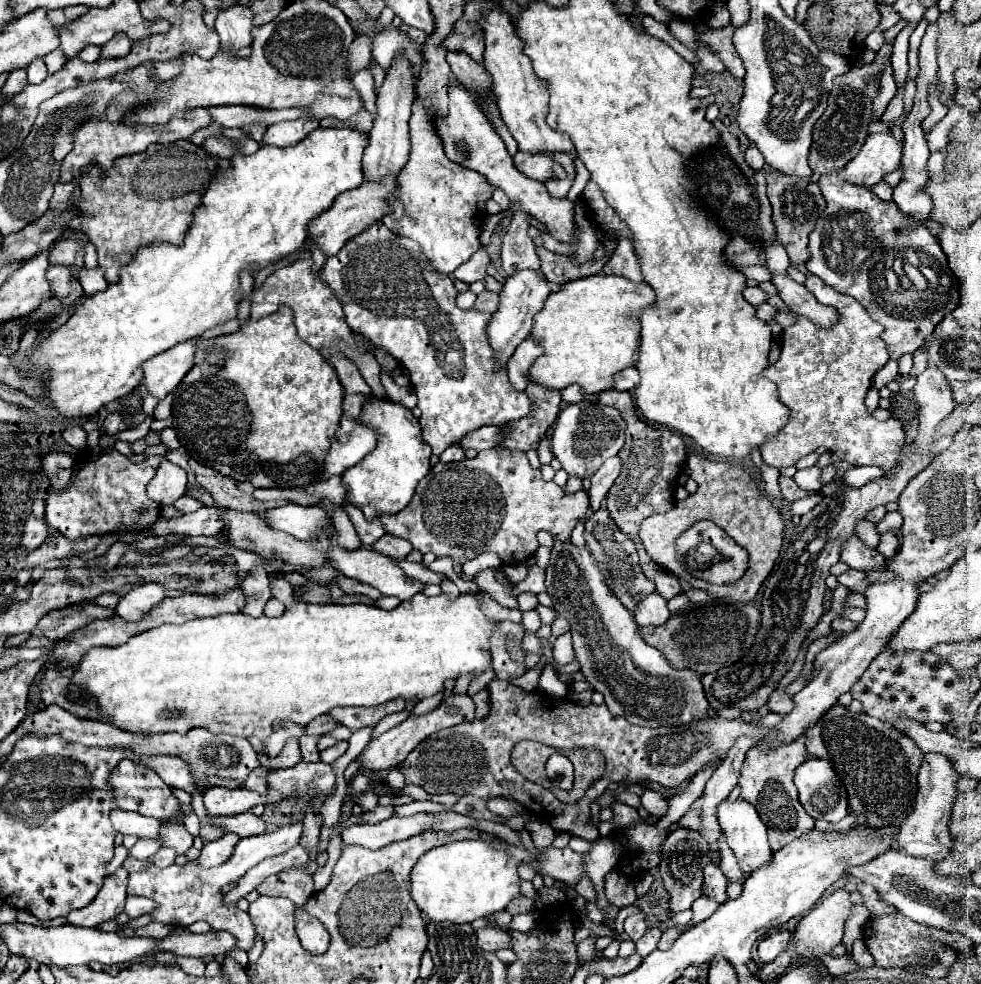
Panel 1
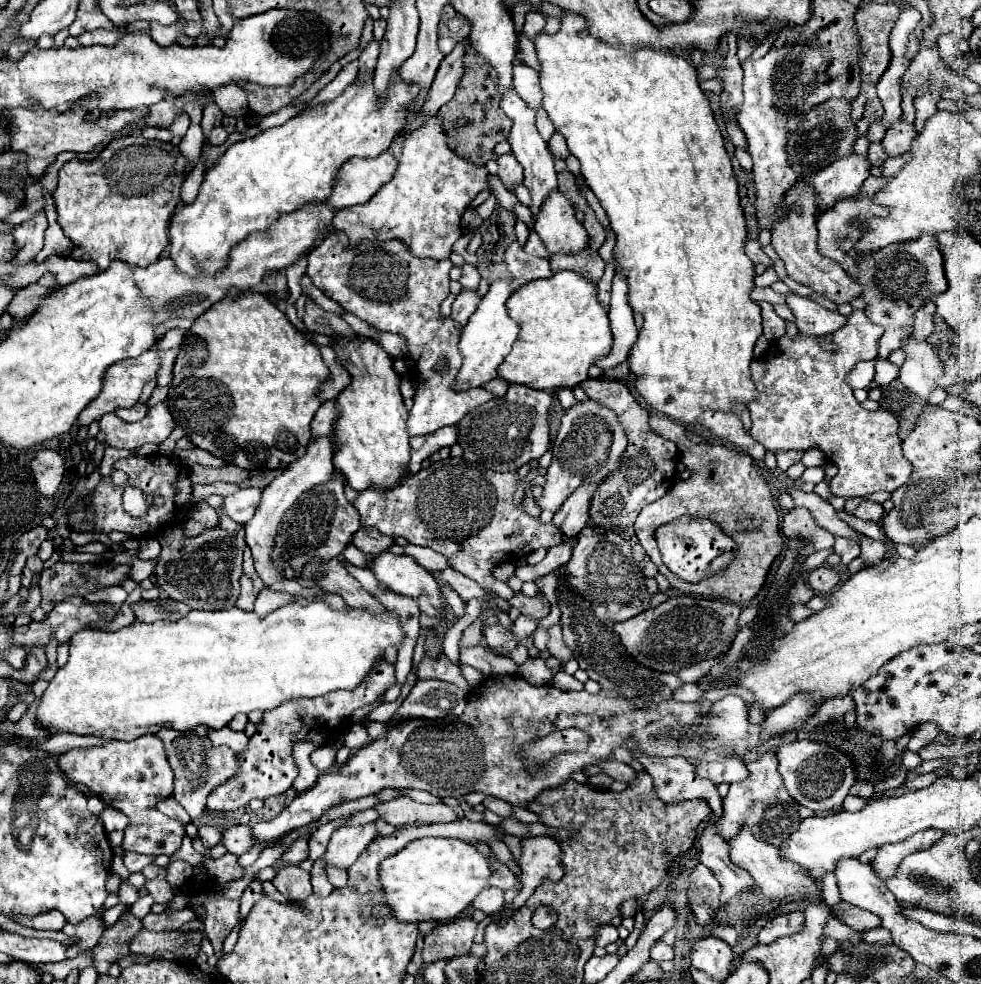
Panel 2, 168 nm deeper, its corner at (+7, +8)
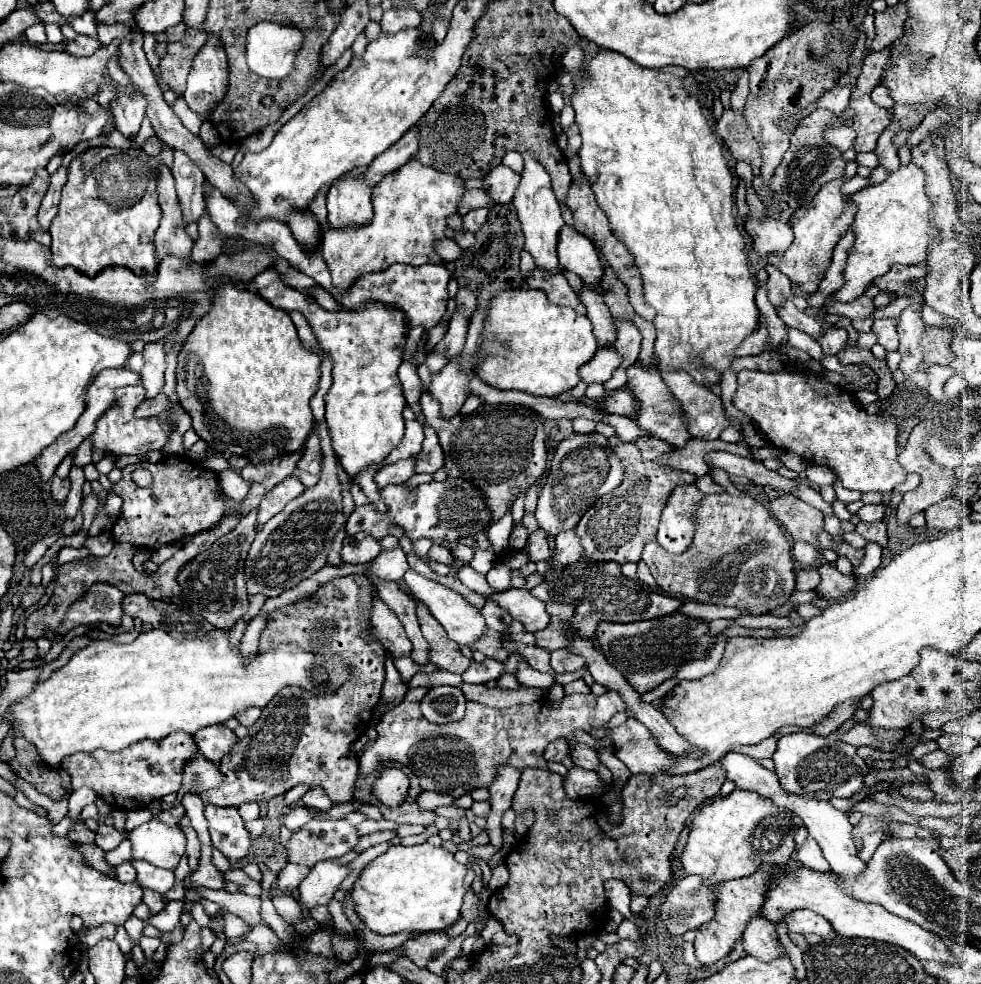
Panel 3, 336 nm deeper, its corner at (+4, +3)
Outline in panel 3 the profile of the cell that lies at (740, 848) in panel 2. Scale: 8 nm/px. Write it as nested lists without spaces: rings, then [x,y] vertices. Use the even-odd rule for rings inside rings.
[[[794,863],[784,865],[784,869],[780,869],[780,877],[778,883],[772,885],[772,889],[768,891],[764,909],[762,909],[762,917],[768,919],[770,923],[778,923],[784,915],[788,915],[790,911],[796,909],[812,909],[818,915],[824,915],[834,931],[838,935],[844,937],[864,937],[864,939],[876,939],[876,941],[886,941],[898,947],[904,947],[906,951],[910,951],[914,957],[922,959],[922,961],[934,961],[940,965],[958,965],[960,961],[956,959],[956,955],[952,955],[952,951],[948,949],[948,945],[934,935],[932,931],[902,919],[898,915],[892,915],[890,911],[886,911],[884,907],[876,905],[876,903],[860,903],[854,899],[848,899],[848,895],[844,895],[840,891],[840,883],[830,879],[830,873],[818,873],[814,869],[806,869],[806,867],[796,867]]]

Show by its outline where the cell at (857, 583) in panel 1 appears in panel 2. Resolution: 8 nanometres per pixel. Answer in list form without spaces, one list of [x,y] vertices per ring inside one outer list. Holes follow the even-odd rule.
[[[841,538],[841,542],[835,542],[833,550],[837,554],[841,554],[841,564],[845,564],[845,566],[859,556],[859,546],[855,542],[845,542],[845,538]]]

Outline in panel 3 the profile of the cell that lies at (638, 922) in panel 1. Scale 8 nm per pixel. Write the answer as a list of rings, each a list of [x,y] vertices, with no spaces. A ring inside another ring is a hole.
[[[608,879],[604,883],[606,889],[606,899],[610,903],[610,907],[614,907],[616,911],[620,911],[626,919],[630,919],[632,911],[630,911],[630,887],[626,885],[626,881],[622,879]]]

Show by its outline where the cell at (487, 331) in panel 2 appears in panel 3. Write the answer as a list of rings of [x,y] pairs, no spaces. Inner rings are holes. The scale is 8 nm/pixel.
[[[458,359],[450,361],[442,371],[432,375],[432,381],[428,385],[428,393],[440,401],[440,417],[452,419],[458,415],[460,407],[464,405],[468,391],[468,375],[464,375],[458,369]]]

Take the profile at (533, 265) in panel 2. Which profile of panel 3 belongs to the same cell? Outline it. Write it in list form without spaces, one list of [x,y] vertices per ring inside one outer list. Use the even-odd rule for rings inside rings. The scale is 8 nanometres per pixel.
[[[536,269],[534,275],[530,275],[526,279],[526,283],[528,283],[530,289],[542,289],[552,303],[574,307],[580,315],[586,315],[586,309],[582,307],[582,301],[570,289],[570,285],[568,285],[568,281],[566,281],[564,275],[560,275],[560,273],[558,275],[552,275],[552,273],[546,273],[546,271]]]

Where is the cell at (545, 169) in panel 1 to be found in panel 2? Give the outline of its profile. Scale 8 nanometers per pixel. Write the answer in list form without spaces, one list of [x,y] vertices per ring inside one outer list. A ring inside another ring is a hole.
[[[509,152],[497,158],[499,160],[499,174],[501,174],[501,182],[507,186],[513,186],[517,182],[523,182],[523,166],[517,162],[517,158]]]

